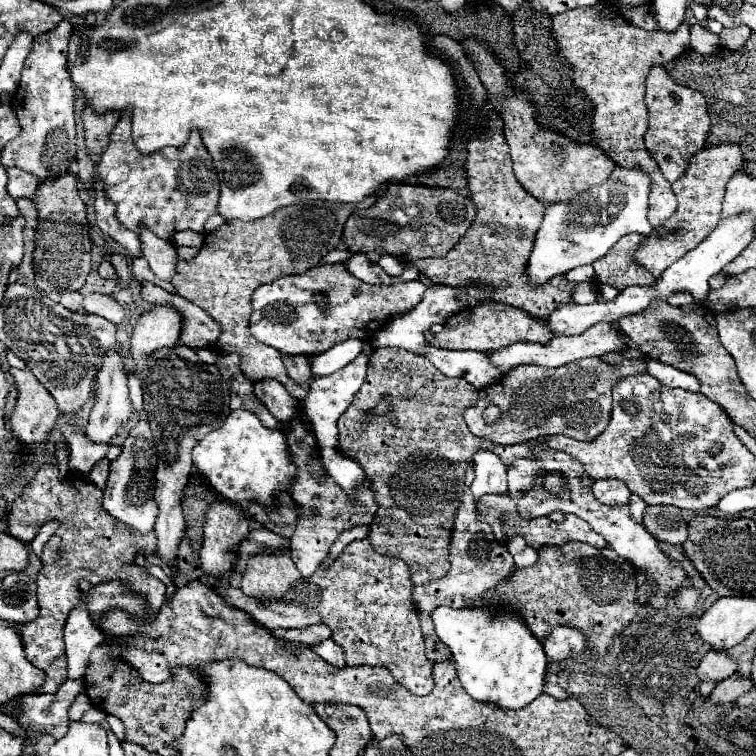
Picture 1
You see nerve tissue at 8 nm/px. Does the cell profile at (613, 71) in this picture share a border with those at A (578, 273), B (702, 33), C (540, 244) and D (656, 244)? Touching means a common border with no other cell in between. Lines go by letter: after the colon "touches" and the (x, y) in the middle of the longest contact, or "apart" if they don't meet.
A: apart
B: touches (690, 36)
C: touches (648, 188)
D: touches (675, 209)

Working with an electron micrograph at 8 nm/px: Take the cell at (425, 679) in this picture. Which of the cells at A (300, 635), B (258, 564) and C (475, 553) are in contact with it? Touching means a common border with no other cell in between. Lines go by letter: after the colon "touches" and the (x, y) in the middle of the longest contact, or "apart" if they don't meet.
A: touches (309, 626)
B: touches (268, 600)
C: touches (412, 599)

